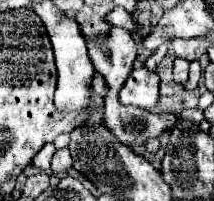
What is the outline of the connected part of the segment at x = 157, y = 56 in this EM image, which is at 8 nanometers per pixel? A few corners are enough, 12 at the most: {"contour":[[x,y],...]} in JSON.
{"contour":[[171,42],[163,43],[145,62],[154,71],[165,57]]}

